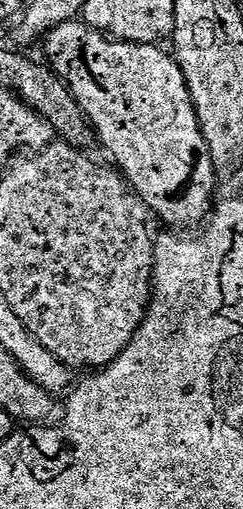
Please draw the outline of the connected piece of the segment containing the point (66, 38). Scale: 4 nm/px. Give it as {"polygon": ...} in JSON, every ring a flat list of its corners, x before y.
{"polygon":[[70,19,57,25,49,30,44,41,48,64,69,86,99,141,113,156,112,164,140,195,150,214,157,216,158,213,169,225,200,226,214,208,213,192,217,189,219,174,201,130,187,79,172,52,165,50,164,53,157,43,141,45,138,41,114,39,81,19]]}

